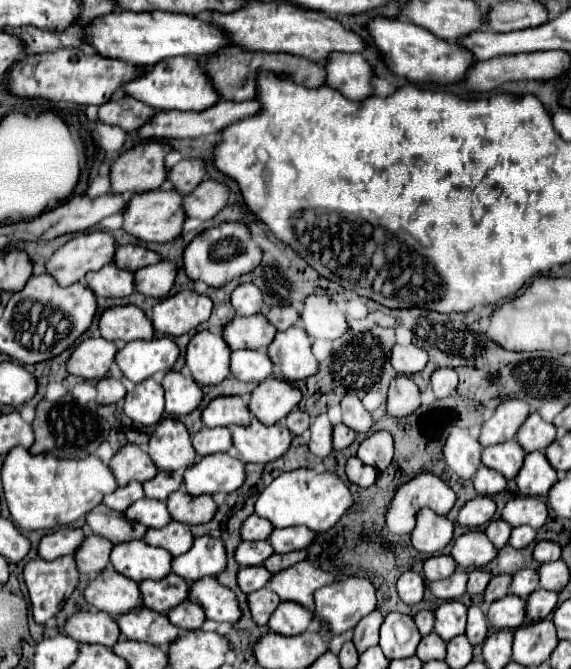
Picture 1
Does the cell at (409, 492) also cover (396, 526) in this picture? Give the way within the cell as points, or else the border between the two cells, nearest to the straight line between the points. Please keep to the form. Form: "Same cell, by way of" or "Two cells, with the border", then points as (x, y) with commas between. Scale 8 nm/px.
Same cell, by way of (403, 509)

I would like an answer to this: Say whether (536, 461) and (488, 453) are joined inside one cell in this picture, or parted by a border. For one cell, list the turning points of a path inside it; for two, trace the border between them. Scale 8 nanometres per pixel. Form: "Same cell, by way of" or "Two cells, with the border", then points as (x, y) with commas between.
Two cells, with the border (514, 482), (516, 475), (519, 474), (521, 468), (523, 467), (523, 462), (526, 453)

